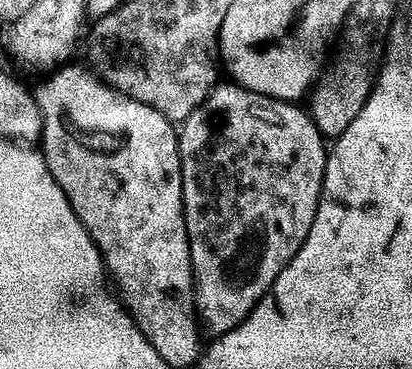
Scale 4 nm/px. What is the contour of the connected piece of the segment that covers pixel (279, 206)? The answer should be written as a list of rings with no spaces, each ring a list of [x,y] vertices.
[[[217,83],[178,128],[182,202],[192,259],[196,315],[199,323],[203,327],[205,324],[212,334],[228,332],[242,323],[302,246],[318,210],[326,163],[325,137],[299,103],[256,91],[242,83],[227,83]]]

